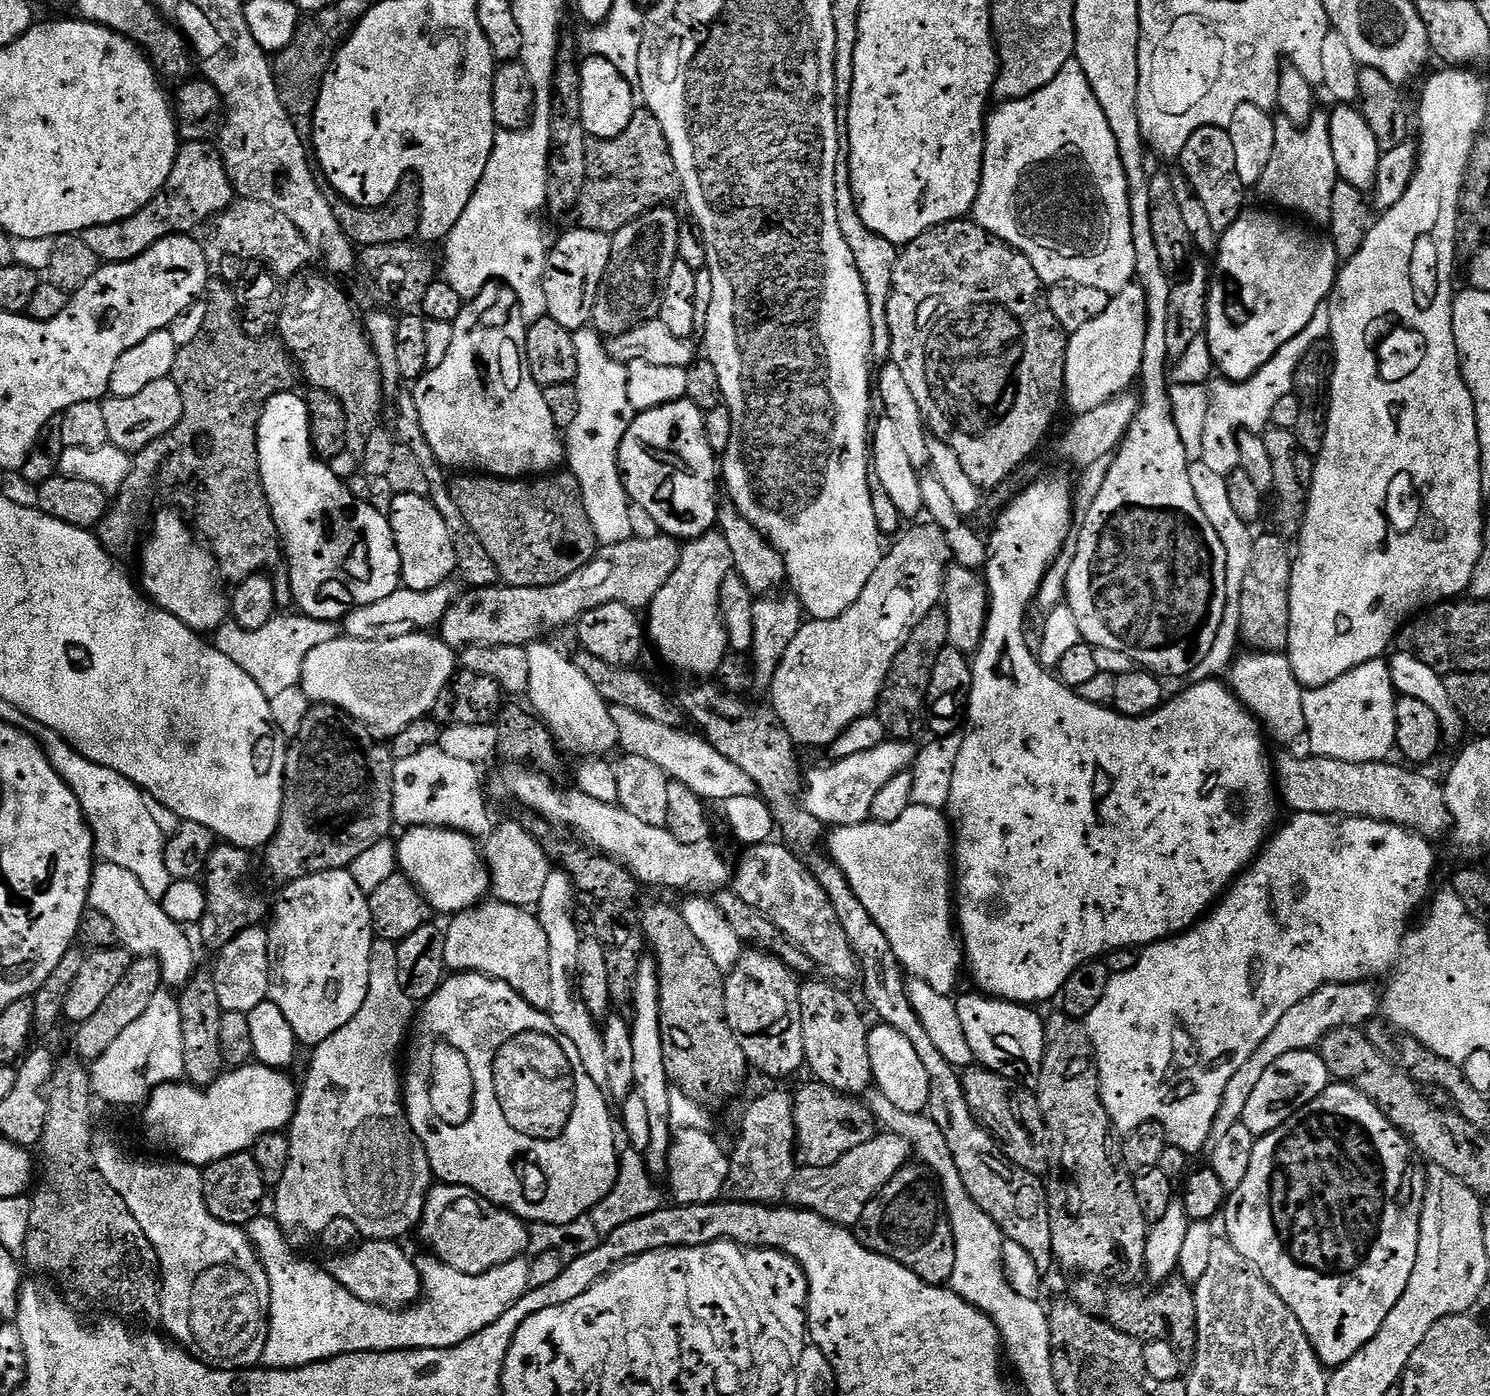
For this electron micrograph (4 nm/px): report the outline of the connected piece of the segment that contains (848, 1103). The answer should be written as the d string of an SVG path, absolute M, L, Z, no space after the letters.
M819 1082L804 1084L794 1092L794 1126L796 1127L796 1159L804 1168L829 1168L850 1150L870 1142L878 1134L878 1123L871 1110L859 1099L836 1092Z

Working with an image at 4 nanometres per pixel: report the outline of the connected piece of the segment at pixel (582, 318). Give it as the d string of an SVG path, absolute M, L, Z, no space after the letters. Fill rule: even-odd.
M579 226L573 228L573 232L566 233L556 245L554 243L551 245L548 261L545 263L544 280L546 306L548 307L547 315L552 316L554 322L558 322L558 326L562 326L570 333L591 325L596 295L604 280L606 266L610 262L610 254L612 253L611 239L605 233L591 232Z

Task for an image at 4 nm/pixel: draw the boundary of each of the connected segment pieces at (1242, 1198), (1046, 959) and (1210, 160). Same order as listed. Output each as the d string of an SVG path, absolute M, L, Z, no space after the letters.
M1329 1083L1328 1089L1314 1098L1314 1102L1310 1102L1303 1112L1293 1116L1282 1127L1257 1139L1254 1154L1250 1154L1250 1170L1246 1170L1242 1186L1231 1189L1222 1212L1224 1228L1228 1231L1225 1232L1226 1238L1232 1243L1234 1250L1238 1250L1238 1254L1242 1254L1242 1258L1246 1258L1246 1262L1253 1264L1262 1278L1266 1278L1278 1298L1282 1298L1282 1302L1290 1306L1294 1318L1298 1318L1325 1369L1335 1370L1354 1358L1354 1354L1358 1354L1358 1350L1362 1350L1362 1346L1366 1346L1366 1342L1370 1342L1370 1338L1378 1334L1382 1322L1386 1322L1386 1314L1390 1314L1398 1298L1402 1298L1402 1290L1406 1290L1406 1282L1410 1282L1410 1274L1414 1274L1414 1262L1418 1258L1418 1234L1427 1185L1425 1165L1418 1159L1407 1137L1387 1120L1374 1101L1363 1096L1350 1084Z
M1044 476L1044 477L1042 477L1042 478L1041 478L1041 480L1036 480L1036 481L1034 481L1034 482L1033 482L1033 484L1032 484L1032 485L1030 485L1030 486L1029 486L1029 488L1028 488L1028 489L1026 489L1026 490L1025 490L1025 492L1020 492L1020 493L1018 493L1018 494L1017 494L1017 496L1016 496L1016 497L1014 497L1014 498L1013 498L1013 500L1012 500L1012 501L1010 501L1010 502L1009 502L1009 504L1008 504L1008 505L1006 505L1006 506L1005 506L1005 508L1004 508L1004 513L1002 513L1002 514L1001 514L1001 516L1000 516L1000 517L998 517L998 518L997 518L997 520L996 520L996 533L994 533L994 534L993 534L993 536L992 536L992 540L991 540L991 539L990 539L990 555L989 555L989 558L988 558L988 562L987 562L987 565L986 565L986 583L987 583L987 586L988 586L988 615L987 615L987 617L986 617L986 619L985 619L985 621L984 621L984 637L983 637L983 638L982 638L982 642L981 642L981 643L980 643L980 647L979 647L979 648L977 648L977 649L976 649L976 651L975 651L975 653L974 653L974 655L973 655L973 656L972 656L972 657L971 657L971 662L972 662L972 689L971 689L971 690L970 690L970 698L969 698L969 699L968 699L968 706L967 706L967 709L966 709L966 728L969 728L969 732L966 732L966 735L965 735L965 736L964 736L964 737L963 737L963 740L962 740L962 742L961 742L961 750L960 750L960 752L959 752L959 754L958 754L958 760L957 760L957 762L956 762L956 765L955 765L955 766L954 766L954 778L952 778L952 781L951 781L951 787L950 787L950 796L949 796L949 802L948 802L948 804L947 804L947 807L946 807L946 812L947 812L947 815L948 815L948 816L949 816L949 817L950 817L950 823L951 823L951 825L952 825L952 827L953 827L953 829L954 829L954 916L955 916L955 919L956 919L956 920L957 920L957 921L958 921L958 935L959 935L959 937L960 937L960 939L961 939L961 941L962 941L962 947L963 947L963 950L964 950L964 958L965 958L965 961L966 961L966 968L967 968L967 971L969 971L969 970L970 970L970 971L972 971L972 980L973 980L973 982L974 982L974 983L976 983L976 984L977 984L977 986L978 986L978 987L980 987L980 988L981 988L981 989L980 989L980 988L977 988L977 989L979 989L979 991L980 991L980 992L981 992L981 993L983 993L983 995L984 995L984 996L985 996L985 997L988 997L988 998L995 998L995 999L997 999L997 1000L1009 1000L1009 1002L1011 1002L1011 1004L1023 1004L1023 1005L1025 1005L1025 1006L1040 1006L1040 1003L1042 1003L1042 1002L1043 1002L1043 1000L1048 1000L1048 999L1050 999L1050 998L1051 998L1051 996L1056 996L1056 997L1059 997L1059 996L1060 996L1060 995L1061 995L1061 993L1063 993L1063 990L1064 990L1064 983L1065 983L1065 982L1066 982L1066 981L1068 981L1068 980L1069 980L1069 979L1070 979L1070 978L1071 978L1071 976L1072 976L1072 975L1073 975L1073 974L1074 974L1074 973L1075 973L1075 972L1076 972L1076 971L1078 971L1078 970L1079 970L1079 968L1081 968L1081 967L1082 967L1082 965L1083 965L1083 964L1086 964L1086 963L1089 963L1089 962L1092 962L1092 961L1095 961L1095 960L1096 960L1096 959L1097 959L1097 958L1100 958L1100 957L1103 957L1103 956L1104 956L1104 955L1105 955L1105 954L1107 954L1107 953L1110 953L1110 952L1112 952L1112 951L1113 951L1113 950L1114 950L1114 949L1115 949L1115 948L1130 948L1130 947L1133 947L1133 946L1147 946L1147 945L1150 945L1150 944L1155 944L1155 943L1156 943L1156 941L1158 941L1158 940L1166 940L1166 939L1168 939L1168 937L1169 937L1169 936L1178 936L1178 935L1180 935L1180 933L1182 933L1182 932L1187 932L1187 931L1188 931L1188 929L1189 929L1189 928L1191 928L1191 927L1193 927L1193 926L1195 926L1195 925L1197 925L1197 924L1199 924L1199 923L1200 923L1200 921L1201 921L1201 920L1203 920L1203 919L1204 919L1204 917L1205 917L1205 915L1206 915L1206 913L1207 913L1207 912L1208 912L1208 911L1209 911L1209 909L1211 909L1211 908L1212 908L1212 907L1213 907L1213 905L1215 905L1215 904L1216 904L1216 903L1217 903L1217 901L1219 901L1219 900L1220 900L1220 899L1221 899L1221 897L1223 897L1223 895L1224 895L1224 893L1225 893L1225 892L1227 892L1227 891L1228 891L1228 889L1229 889L1229 888L1231 888L1231 887L1232 887L1232 885L1233 885L1233 883L1234 883L1234 881L1235 881L1235 880L1236 880L1236 879L1237 879L1237 877L1239 877L1239 876L1240 876L1240 875L1241 875L1241 873L1243 873L1243 872L1244 872L1244 871L1245 871L1245 869L1247 869L1247 867L1248 867L1248 865L1249 865L1249 864L1251 864L1251 863L1252 863L1252 861L1253 861L1253 860L1255 860L1255 859L1256 859L1256 857L1257 857L1257 856L1259 856L1259 855L1260 855L1260 853L1261 853L1261 851L1262 851L1262 849L1263 849L1263 847L1264 847L1264 845L1265 845L1265 843L1266 843L1266 841L1267 841L1267 840L1268 840L1268 839L1269 839L1269 836L1270 836L1270 833L1271 833L1271 832L1272 832L1272 831L1273 831L1273 828L1274 828L1274 825L1275 825L1275 824L1276 824L1276 823L1277 823L1277 820L1276 820L1276 804L1277 804L1277 808L1278 808L1278 800L1277 800L1277 797L1276 797L1276 796L1275 796L1275 795L1274 795L1274 760L1273 760L1273 757L1272 757L1272 756L1271 756L1271 755L1270 755L1270 756L1269 756L1269 757L1268 757L1268 748L1267 748L1267 746L1266 746L1266 745L1264 745L1264 740L1265 740L1265 741L1266 741L1266 736L1265 736L1265 733L1264 733L1264 732L1263 732L1263 731L1262 731L1262 729L1261 729L1261 727L1260 727L1260 721L1259 721L1259 720L1257 720L1257 719L1256 719L1256 717L1255 717L1255 716L1253 716L1253 715L1252 715L1252 713L1251 713L1251 712L1249 712L1249 711L1248 711L1248 709L1247 709L1247 708L1245 708L1245 707L1244 707L1244 705L1243 705L1243 704L1241 704L1241 702L1240 702L1240 699L1238 699L1238 698L1237 698L1237 696L1236 696L1236 693L1235 693L1235 692L1233 692L1233 691L1232 691L1232 689L1231 689L1231 687L1229 687L1229 685L1228 685L1228 684L1227 684L1227 683L1224 683L1224 682L1221 682L1221 681L1220 681L1220 680L1219 680L1219 679L1214 679L1214 680L1201 680L1201 681L1199 681L1199 682L1196 682L1196 683L1193 683L1193 684L1192 684L1192 685L1191 685L1191 686L1192 686L1192 687L1193 687L1193 688L1188 688L1188 689L1186 689L1186 690L1185 690L1185 692L1184 692L1184 693L1182 693L1182 694L1181 694L1181 696L1176 696L1176 697L1174 697L1174 698L1173 698L1173 700L1172 700L1172 697L1171 697L1171 699L1169 699L1169 700L1168 700L1168 701L1167 701L1167 702L1165 702L1165 703L1163 703L1163 704L1161 704L1161 705L1160 705L1160 708L1159 708L1159 710L1157 710L1157 711L1156 711L1156 712L1151 712L1151 714L1149 714L1149 716L1123 716L1123 715L1122 715L1122 714L1121 714L1121 713L1120 713L1120 712L1118 712L1118 711L1116 711L1116 709L1115 709L1115 707L1112 707L1112 706L1105 706L1105 705L1102 705L1102 704L1091 704L1091 703L1090 703L1090 702L1086 702L1086 701L1085 701L1085 700L1083 700L1083 699L1082 699L1082 698L1081 698L1081 696L1080 696L1080 693L1079 693L1079 691L1076 691L1076 690L1073 690L1073 689L1070 689L1070 688L1068 688L1068 687L1067 687L1067 686L1065 686L1065 685L1064 685L1064 683L1062 683L1062 682L1061 682L1061 681L1060 681L1060 679L1058 679L1058 678L1057 678L1057 677L1056 677L1056 676L1055 676L1055 675L1053 675L1053 673L1052 673L1052 672L1051 672L1051 671L1049 671L1049 669L1047 669L1047 668L1044 668L1044 667L1042 667L1042 666L1041 666L1041 664L1040 664L1040 662L1039 662L1039 659L1038 659L1038 657L1037 657L1037 656L1035 656L1035 655L1034 655L1034 654L1032 654L1032 653L1031 653L1031 652L1030 652L1030 649L1029 649L1029 647L1027 647L1027 646L1026 646L1026 643L1025 643L1025 639L1024 639L1024 637L1023 637L1023 620L1024 620L1024 617L1025 617L1025 616L1027 616L1027 615L1028 615L1028 613L1029 613L1029 611L1030 611L1030 609L1031 609L1031 608L1032 608L1032 607L1033 607L1033 604L1034 604L1034 601L1035 601L1035 600L1036 600L1036 599L1037 599L1037 596L1038 596L1038 594L1039 594L1039 586L1040 586L1040 583L1041 583L1041 582L1042 582L1042 581L1043 581L1043 578L1044 578L1044 576L1045 576L1045 574L1046 574L1046 573L1047 573L1047 570L1048 570L1048 567L1049 567L1049 566L1051 566L1051 564L1052 564L1052 563L1053 563L1053 562L1054 562L1054 561L1055 561L1055 560L1056 560L1056 556L1057 556L1057 555L1058 555L1058 554L1059 554L1059 552L1060 552L1060 551L1061 551L1061 550L1062 550L1062 548L1063 548L1063 547L1064 547L1064 546L1065 546L1065 545L1066 545L1066 541L1067 541L1067 540L1068 540L1068 539L1069 539L1069 537L1067 537L1067 536L1068 536L1068 530L1069 530L1069 529L1070 529L1070 528L1071 528L1071 527L1072 527L1072 529L1073 529L1073 526L1074 526L1074 521L1073 521L1073 495L1074 495L1074 484L1073 484L1073 481L1072 481L1072 480L1071 480L1071 482L1070 482L1070 481L1068 481L1068 480L1067 480L1067 478L1066 478L1066 477L1064 477L1064 476Z
M1211 124L1190 134L1186 146L1180 151L1179 164L1179 171L1190 182L1202 206L1206 206L1210 226L1214 226L1217 234L1223 234L1246 208L1244 205L1245 189L1238 178L1238 165L1234 158L1234 142L1230 142L1227 128L1215 128Z

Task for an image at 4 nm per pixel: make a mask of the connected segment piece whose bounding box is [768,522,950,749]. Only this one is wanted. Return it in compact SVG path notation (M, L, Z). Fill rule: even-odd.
M934 522L927 523L908 533L905 531L895 541L897 544L881 555L874 574L870 574L870 582L866 582L862 594L858 594L858 602L854 602L850 610L838 614L838 618L809 619L801 624L798 634L794 634L794 642L790 642L786 654L782 654L768 698L797 745L813 744L816 748L827 749L856 719L873 715L898 650L902 650L906 638L914 634L914 626L941 603L946 569L950 564L948 538Z

